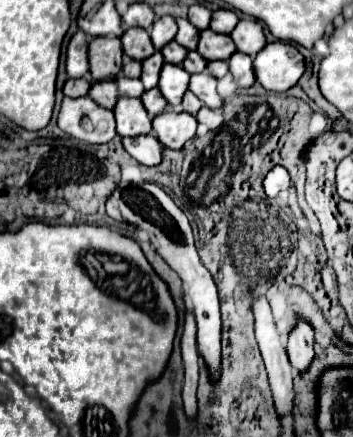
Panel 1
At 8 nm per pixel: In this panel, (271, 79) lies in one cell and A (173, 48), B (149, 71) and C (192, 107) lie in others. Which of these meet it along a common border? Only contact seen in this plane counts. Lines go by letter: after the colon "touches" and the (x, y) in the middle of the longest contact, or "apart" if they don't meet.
A: apart
B: apart
C: apart

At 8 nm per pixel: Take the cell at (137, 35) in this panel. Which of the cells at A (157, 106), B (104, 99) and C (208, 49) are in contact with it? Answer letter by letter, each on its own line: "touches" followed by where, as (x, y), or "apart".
A: apart
B: apart
C: apart

